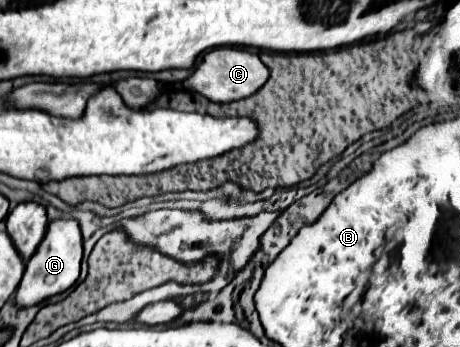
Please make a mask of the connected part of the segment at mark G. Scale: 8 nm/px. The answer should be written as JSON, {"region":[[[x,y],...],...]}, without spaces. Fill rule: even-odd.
{"region":[[[72,218],[52,220],[48,224],[48,232],[46,232],[44,240],[40,242],[36,254],[26,264],[26,272],[24,272],[18,292],[16,292],[16,304],[34,306],[58,292],[68,290],[80,276],[80,262],[84,256],[82,244],[84,244],[84,238],[82,238],[78,220],[72,220]]]}

